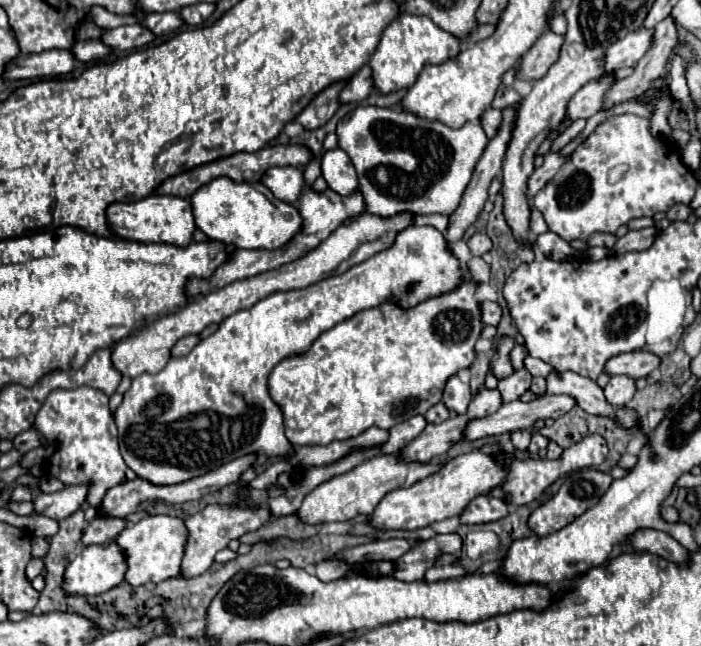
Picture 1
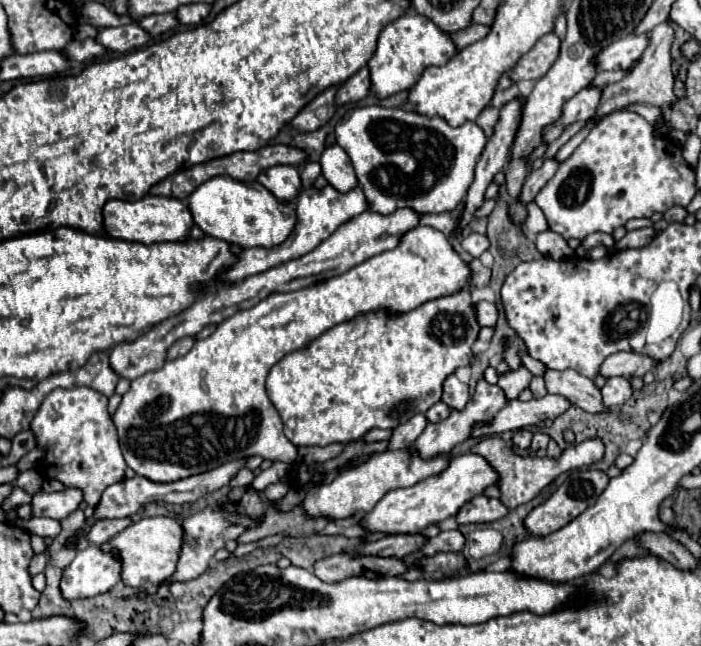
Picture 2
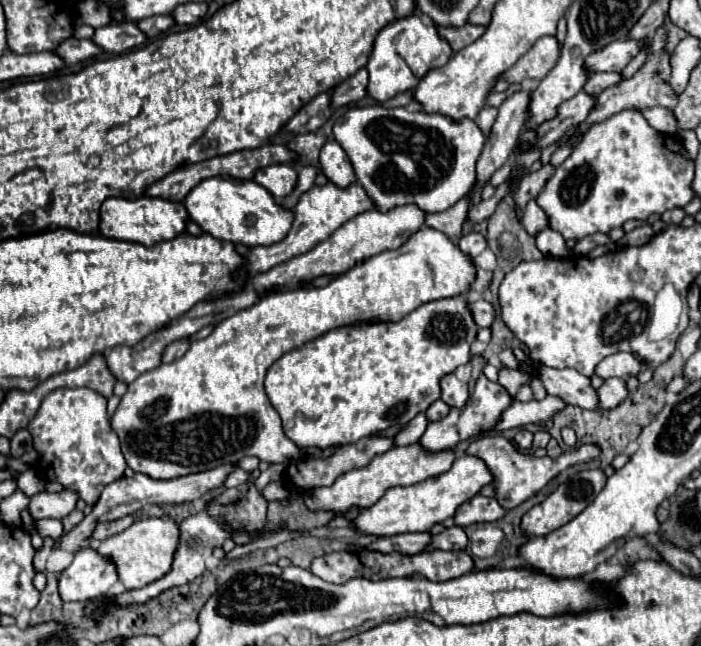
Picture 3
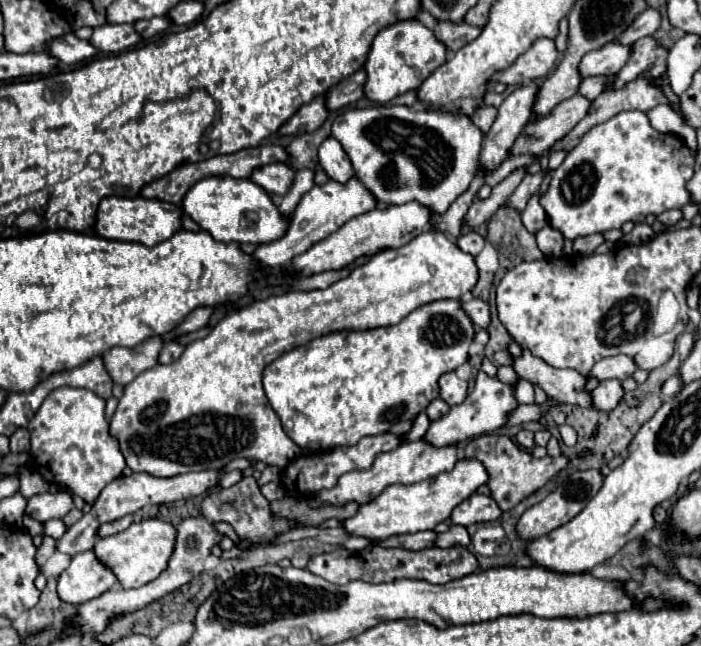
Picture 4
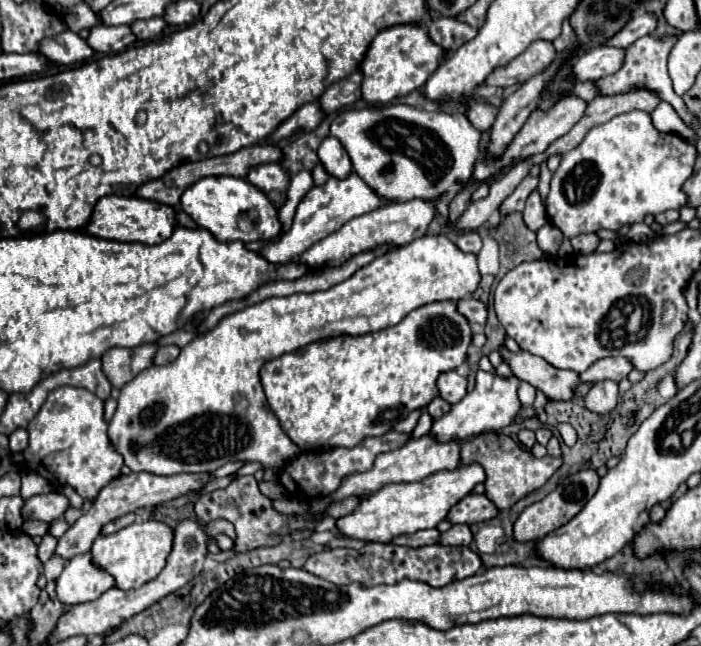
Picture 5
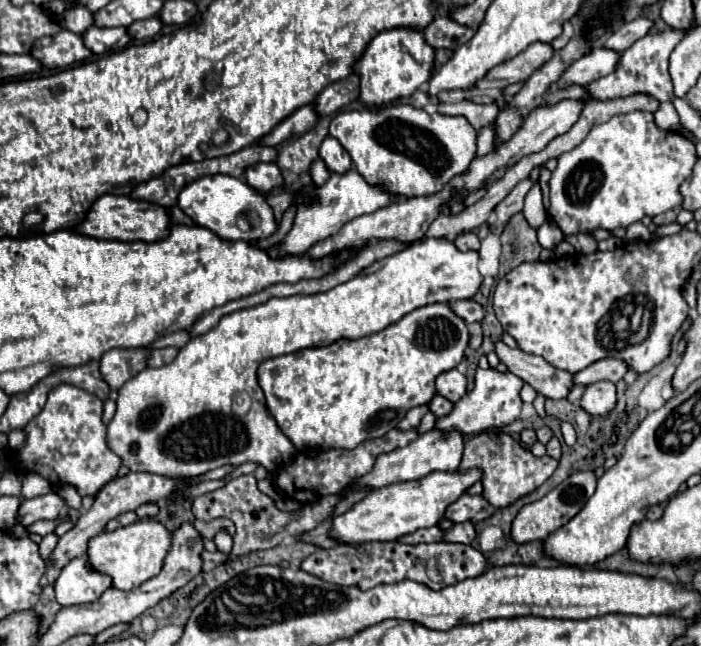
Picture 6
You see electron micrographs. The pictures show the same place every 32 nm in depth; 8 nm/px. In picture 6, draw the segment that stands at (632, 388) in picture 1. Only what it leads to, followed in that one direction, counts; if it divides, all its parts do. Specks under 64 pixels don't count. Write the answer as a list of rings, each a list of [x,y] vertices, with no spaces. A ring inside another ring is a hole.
[[[596,382],[590,384],[582,396],[582,406],[590,414],[606,416],[616,406],[616,384],[614,382]]]

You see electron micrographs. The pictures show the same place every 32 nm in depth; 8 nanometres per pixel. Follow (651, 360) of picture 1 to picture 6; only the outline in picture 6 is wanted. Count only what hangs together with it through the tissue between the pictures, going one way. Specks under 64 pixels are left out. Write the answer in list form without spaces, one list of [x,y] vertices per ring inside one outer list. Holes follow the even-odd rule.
[[[604,358],[604,360],[594,362],[586,370],[578,372],[574,384],[594,384],[594,382],[600,382],[600,380],[618,382],[618,380],[624,378],[624,374],[628,370],[630,370],[630,366],[624,360],[620,360],[620,358]]]

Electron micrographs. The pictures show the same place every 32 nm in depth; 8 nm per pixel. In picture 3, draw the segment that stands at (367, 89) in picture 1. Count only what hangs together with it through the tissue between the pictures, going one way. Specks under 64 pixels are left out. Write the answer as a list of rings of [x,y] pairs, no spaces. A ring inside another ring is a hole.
[[[362,68],[352,78],[344,80],[342,84],[338,84],[334,88],[332,106],[334,108],[340,108],[340,106],[346,106],[346,104],[352,104],[352,102],[362,100],[368,94],[366,88],[368,88],[368,70]]]

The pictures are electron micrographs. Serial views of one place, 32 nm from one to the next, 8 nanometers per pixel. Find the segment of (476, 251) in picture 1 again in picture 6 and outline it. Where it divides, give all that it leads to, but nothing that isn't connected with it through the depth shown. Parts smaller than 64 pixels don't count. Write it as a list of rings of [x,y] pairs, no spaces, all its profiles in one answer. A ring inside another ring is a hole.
[[[464,232],[460,234],[456,240],[454,240],[456,248],[462,250],[462,252],[468,252],[468,250],[480,250],[480,240],[474,232]]]

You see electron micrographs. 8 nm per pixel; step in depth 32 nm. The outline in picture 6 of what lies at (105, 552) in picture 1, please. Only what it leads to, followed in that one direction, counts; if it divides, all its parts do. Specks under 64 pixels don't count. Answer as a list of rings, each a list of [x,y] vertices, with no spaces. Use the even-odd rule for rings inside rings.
[[[80,556],[68,562],[54,582],[56,600],[62,606],[94,602],[110,586],[112,586],[112,578],[94,570],[88,564],[88,556]]]

